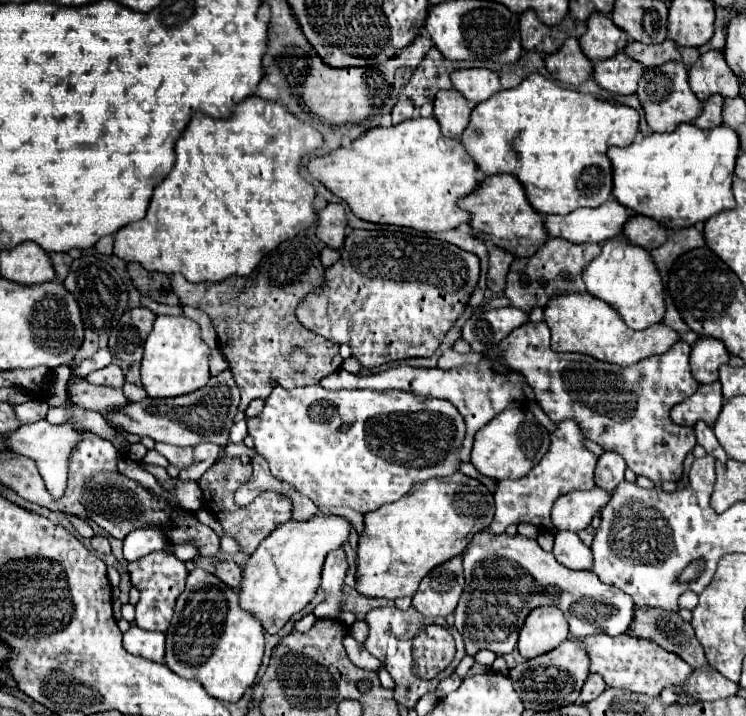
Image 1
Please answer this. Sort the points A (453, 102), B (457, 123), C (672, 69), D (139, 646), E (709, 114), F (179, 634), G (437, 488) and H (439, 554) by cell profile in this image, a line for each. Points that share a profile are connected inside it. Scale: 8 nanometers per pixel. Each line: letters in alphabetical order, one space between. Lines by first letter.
A B
C
D
E
F
G H

